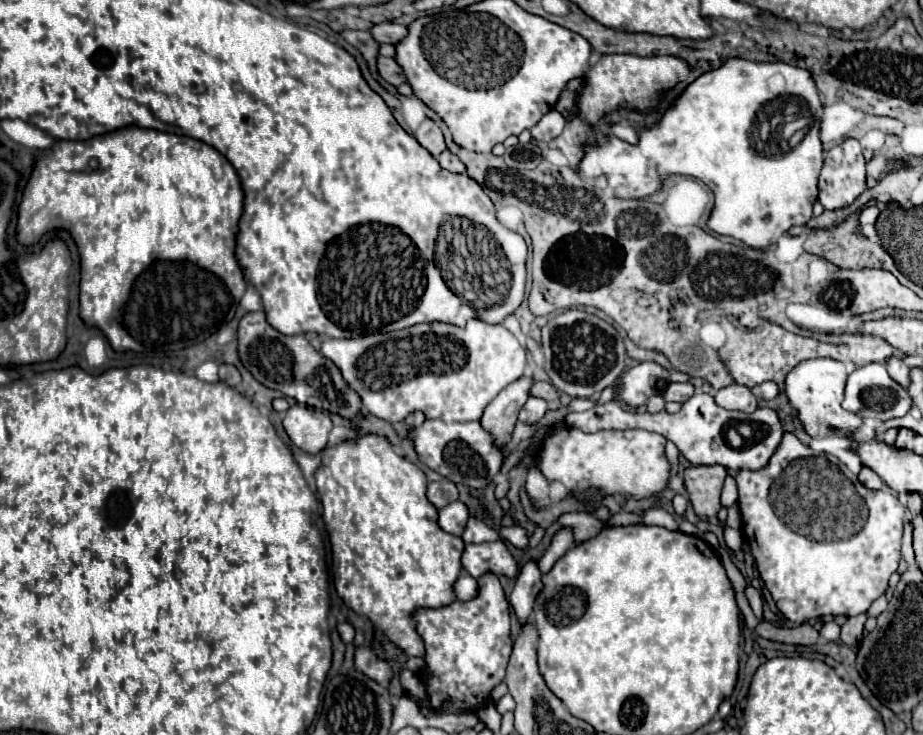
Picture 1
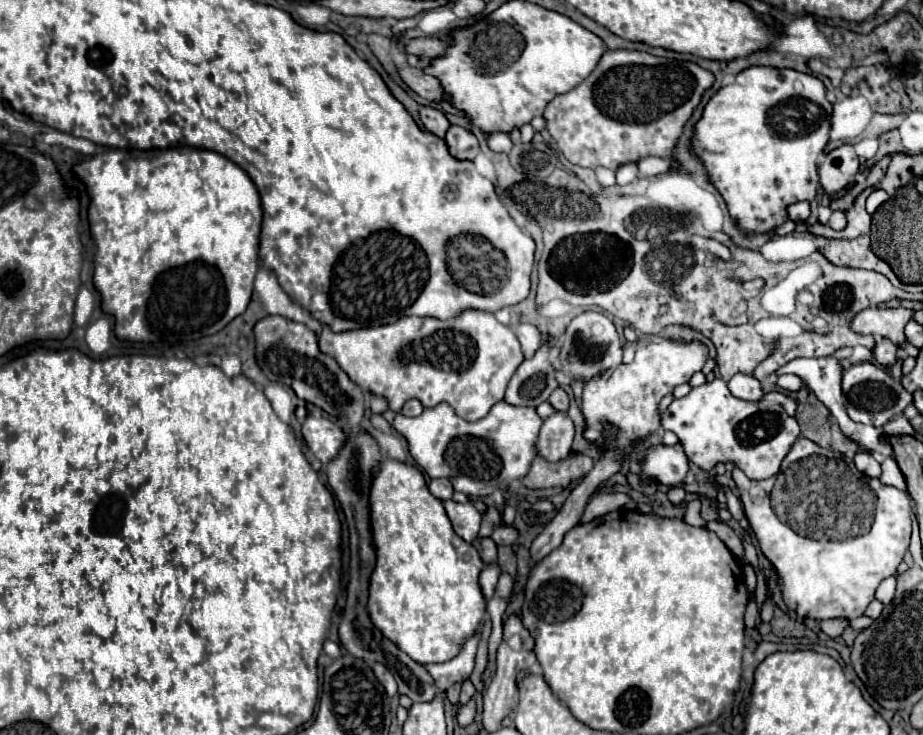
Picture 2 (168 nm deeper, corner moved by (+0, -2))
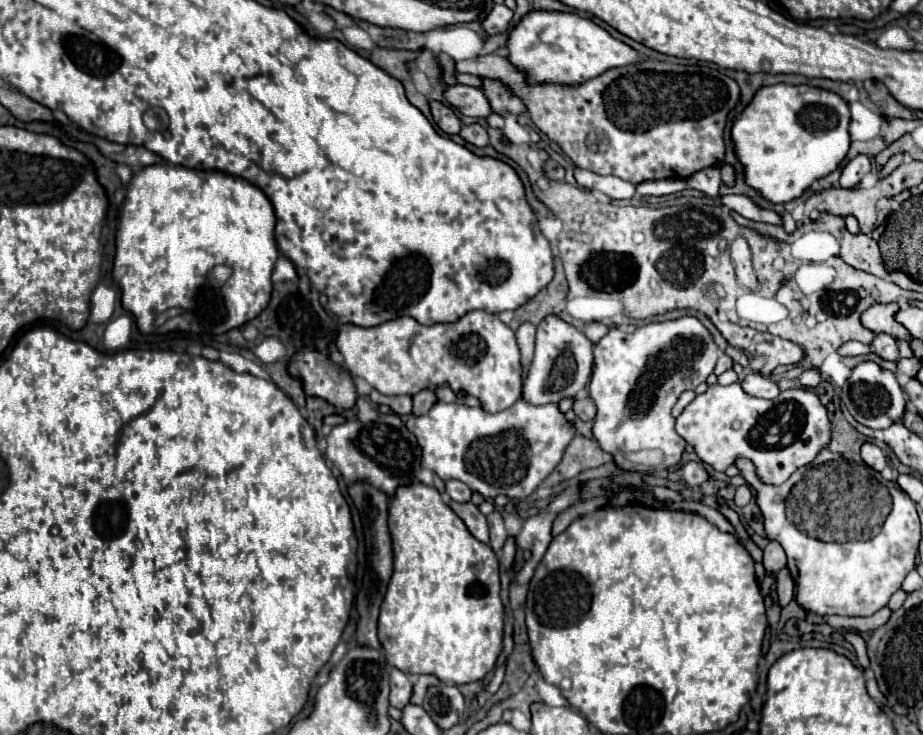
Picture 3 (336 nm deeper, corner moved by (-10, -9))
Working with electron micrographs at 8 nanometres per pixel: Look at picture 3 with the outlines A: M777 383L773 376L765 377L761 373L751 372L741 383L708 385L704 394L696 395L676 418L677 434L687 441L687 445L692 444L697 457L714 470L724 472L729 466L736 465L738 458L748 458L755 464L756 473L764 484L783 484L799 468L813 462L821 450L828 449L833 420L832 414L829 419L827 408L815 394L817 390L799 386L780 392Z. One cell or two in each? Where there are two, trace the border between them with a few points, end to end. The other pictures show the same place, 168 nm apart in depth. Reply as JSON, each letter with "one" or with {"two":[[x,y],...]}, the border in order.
{"A":{"two":[[740,383],[750,395],[758,397],[771,398],[780,392]]}}

